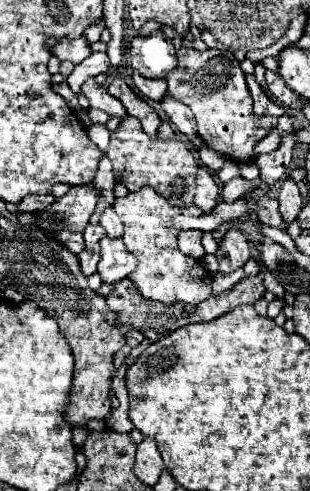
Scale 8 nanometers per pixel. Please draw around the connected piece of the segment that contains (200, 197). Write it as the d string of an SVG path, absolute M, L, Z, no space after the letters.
M201 167L197 171L197 183L195 183L195 199L193 199L193 203L199 209L205 209L205 211L211 211L219 203L219 187L215 183L215 177L205 167Z

